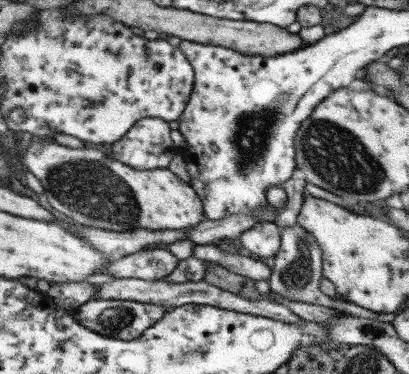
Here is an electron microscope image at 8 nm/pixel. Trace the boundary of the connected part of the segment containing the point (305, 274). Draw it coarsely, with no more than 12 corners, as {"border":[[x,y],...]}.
{"border":[[297,222],[281,228],[268,280],[290,302],[353,317],[382,313],[320,290],[322,247]]}

